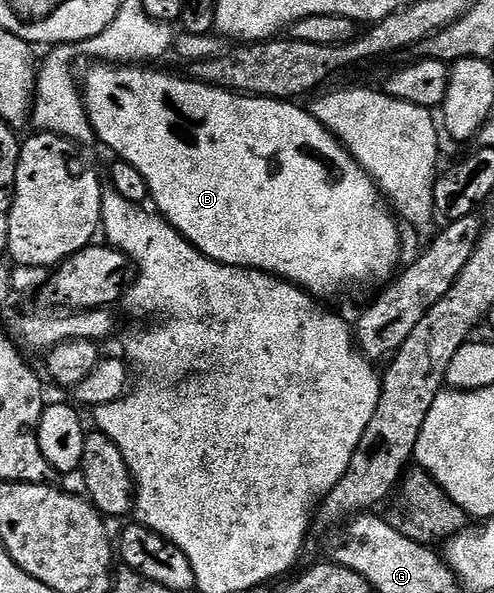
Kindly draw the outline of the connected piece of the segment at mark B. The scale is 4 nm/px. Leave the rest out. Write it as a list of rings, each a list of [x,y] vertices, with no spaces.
[[[94,63],[89,67],[91,69],[86,73],[86,86],[83,84],[80,90],[85,100],[88,119],[91,121],[91,126],[94,129],[95,138],[99,142],[102,140],[115,153],[113,156],[117,160],[132,163],[132,167],[136,167],[136,171],[140,171],[140,175],[144,175],[144,183],[148,183],[148,187],[150,188],[150,201],[153,208],[161,216],[165,217],[172,227],[176,227],[176,231],[180,231],[180,235],[184,235],[191,241],[204,256],[210,257],[214,261],[219,261],[221,265],[237,265],[240,269],[257,269],[259,273],[268,273],[280,277],[283,281],[289,281],[290,284],[298,286],[299,289],[305,289],[315,299],[334,297],[337,293],[342,293],[345,289],[352,288],[353,285],[374,285],[377,281],[386,283],[399,272],[400,264],[398,265],[398,256],[402,253],[402,237],[398,234],[400,221],[396,216],[395,210],[388,204],[387,198],[384,196],[382,190],[375,185],[373,179],[362,170],[360,163],[356,163],[353,155],[316,120],[309,108],[301,109],[298,106],[301,104],[294,101],[277,101],[271,97],[247,97],[241,93],[230,93],[227,89],[218,89],[214,85],[206,85],[203,81],[193,80],[186,75],[183,75],[183,77],[173,77],[170,73],[161,73],[160,70],[156,69],[158,67],[115,67],[113,64],[105,63]]]

